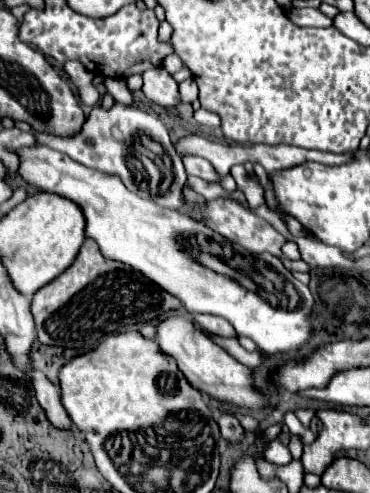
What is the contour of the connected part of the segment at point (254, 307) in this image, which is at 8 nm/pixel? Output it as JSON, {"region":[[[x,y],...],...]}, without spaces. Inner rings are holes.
{"region":[[[38,143],[38,145],[32,145],[32,147],[20,147],[20,149],[16,149],[16,155],[20,159],[18,175],[22,177],[22,181],[26,185],[30,185],[34,191],[48,191],[48,193],[56,193],[60,197],[66,197],[82,209],[84,219],[86,219],[86,239],[94,239],[100,247],[100,253],[106,259],[124,263],[124,265],[140,271],[144,277],[148,277],[154,283],[158,283],[160,287],[164,287],[164,291],[178,297],[190,313],[194,311],[192,315],[210,313],[210,315],[224,317],[226,321],[232,323],[232,327],[236,329],[238,335],[252,337],[256,341],[256,345],[266,353],[294,351],[310,337],[310,309],[314,305],[314,299],[310,295],[308,285],[302,285],[298,279],[294,279],[292,273],[288,269],[284,269],[284,265],[278,257],[274,257],[272,263],[268,265],[270,267],[268,275],[266,275],[266,271],[264,271],[264,275],[256,273],[256,283],[254,283],[256,287],[246,289],[238,281],[234,281],[230,277],[224,277],[224,275],[220,275],[220,273],[216,273],[208,267],[202,267],[199,262],[184,251],[184,247],[182,247],[184,239],[192,237],[192,231],[210,231],[206,225],[192,221],[184,213],[180,215],[178,211],[160,207],[160,205],[152,203],[148,199],[138,197],[136,193],[132,193],[124,187],[120,177],[88,169],[88,167],[68,159],[66,155],[60,155],[58,151],[50,149],[48,145]]]}

